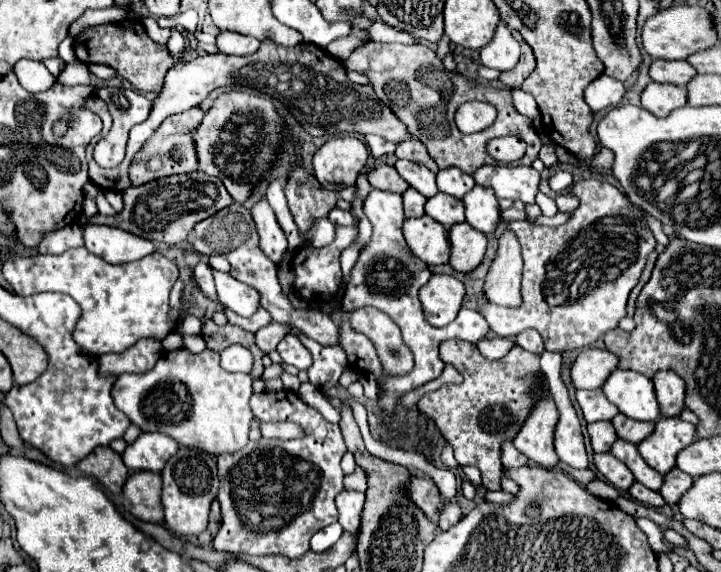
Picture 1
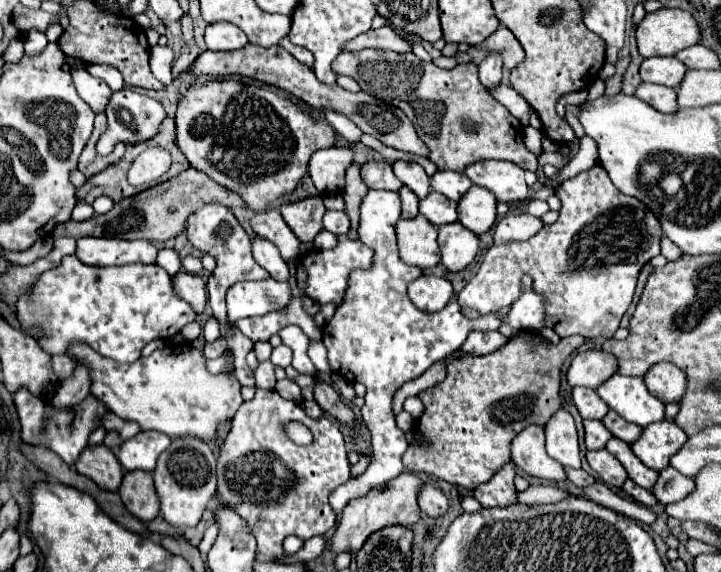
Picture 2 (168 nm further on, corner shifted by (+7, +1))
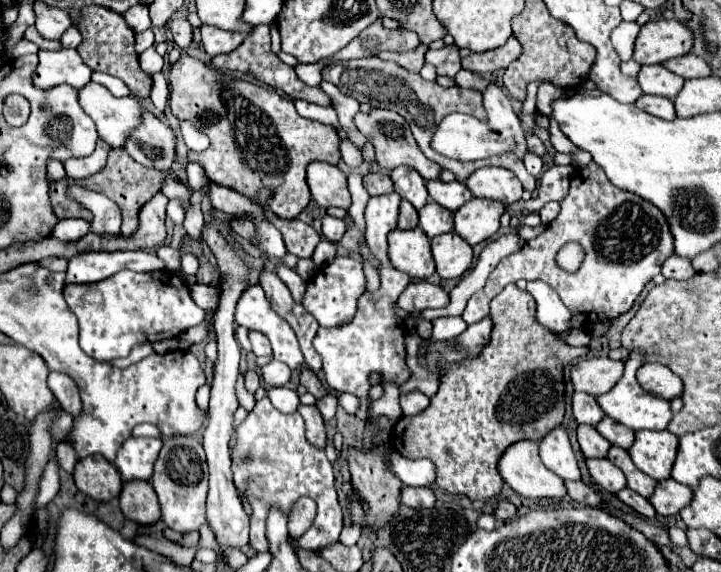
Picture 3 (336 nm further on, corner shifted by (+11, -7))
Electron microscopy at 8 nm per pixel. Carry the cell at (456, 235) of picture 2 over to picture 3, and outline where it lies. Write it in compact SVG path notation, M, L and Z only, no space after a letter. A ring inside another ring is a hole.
M455 231L433 237L431 249L437 263L437 273L443 279L457 279L471 267L473 249Z

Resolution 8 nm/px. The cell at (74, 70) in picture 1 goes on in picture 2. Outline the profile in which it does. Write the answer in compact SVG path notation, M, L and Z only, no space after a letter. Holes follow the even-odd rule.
M81 69L81 71L71 71L71 75L73 75L73 85L75 85L79 97L81 97L87 105L91 105L91 109L93 109L95 113L103 113L105 107L109 105L111 93L113 93L113 91L109 89L109 85L107 85L103 79L93 77L93 75L87 73L85 69Z

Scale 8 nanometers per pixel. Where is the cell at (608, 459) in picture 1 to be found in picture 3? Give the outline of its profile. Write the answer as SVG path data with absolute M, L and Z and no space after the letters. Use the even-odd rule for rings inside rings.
M587 459L589 473L597 485L601 485L609 493L617 493L625 487L625 475L609 459Z

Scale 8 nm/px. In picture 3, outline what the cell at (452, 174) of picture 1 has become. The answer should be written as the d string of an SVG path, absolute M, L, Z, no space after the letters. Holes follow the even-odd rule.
M431 179L427 181L427 191L433 201L437 201L449 211L457 211L461 205L465 205L471 199L471 191L459 181L443 183L439 179Z

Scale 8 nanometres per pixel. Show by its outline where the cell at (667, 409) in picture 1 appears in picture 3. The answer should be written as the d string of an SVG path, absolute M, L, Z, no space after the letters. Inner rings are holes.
M659 363L641 365L637 371L637 381L647 393L657 395L667 401L673 401L675 397L683 395L681 377L677 377L669 367L659 365Z

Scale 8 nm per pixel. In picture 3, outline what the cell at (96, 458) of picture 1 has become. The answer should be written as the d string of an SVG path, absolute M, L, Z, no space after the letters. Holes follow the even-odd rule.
M89 455L79 459L73 477L77 489L95 501L109 501L117 497L123 485L119 471L103 455Z

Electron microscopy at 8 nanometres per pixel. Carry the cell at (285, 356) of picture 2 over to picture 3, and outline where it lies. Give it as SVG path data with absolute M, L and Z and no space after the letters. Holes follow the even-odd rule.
M271 361L269 365L265 365L265 367L259 369L259 375L261 375L261 379L263 379L265 385L281 387L281 385L285 385L289 381L291 369L285 363L281 363L281 361Z

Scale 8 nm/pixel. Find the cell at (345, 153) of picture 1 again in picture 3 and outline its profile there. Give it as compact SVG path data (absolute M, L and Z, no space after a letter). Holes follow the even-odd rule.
M315 161L307 165L307 185L311 189L311 197L321 207L343 207L349 209L351 195L347 191L345 173L325 161Z

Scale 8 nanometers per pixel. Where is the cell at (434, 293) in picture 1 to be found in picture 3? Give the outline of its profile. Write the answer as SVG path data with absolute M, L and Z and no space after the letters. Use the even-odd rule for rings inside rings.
M427 281L409 283L397 301L397 305L407 313L419 313L423 309L439 309L445 307L447 303L449 295L439 285Z

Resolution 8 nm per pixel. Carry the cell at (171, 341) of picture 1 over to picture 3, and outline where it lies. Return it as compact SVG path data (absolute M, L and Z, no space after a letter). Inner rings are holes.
M145 343L145 345L137 345L137 347L133 347L133 351L131 351L129 357L119 359L119 361L115 361L113 365L115 365L115 367L129 367L129 365L135 365L135 363L139 363L141 359L153 355L153 353L155 353L155 351L153 351L153 347L151 347L149 343Z

